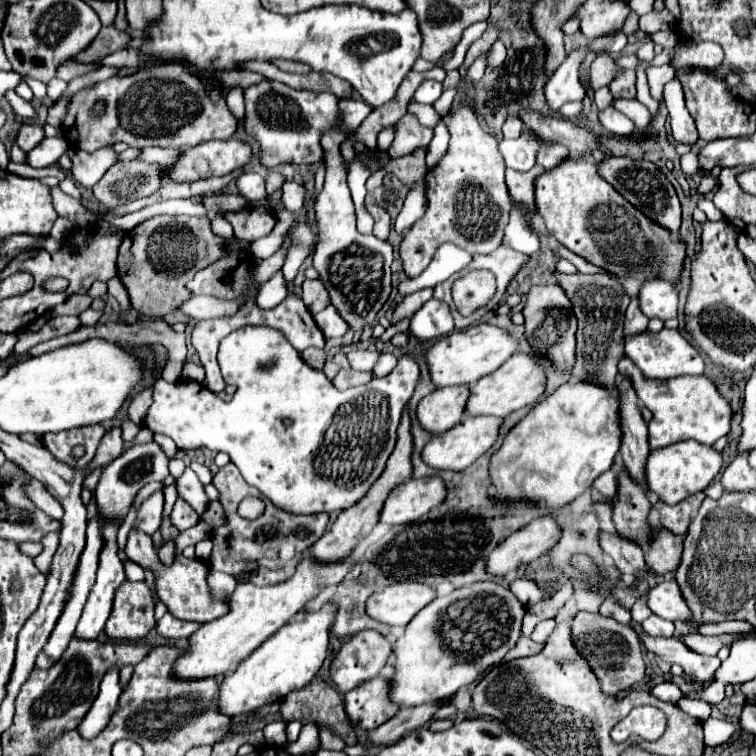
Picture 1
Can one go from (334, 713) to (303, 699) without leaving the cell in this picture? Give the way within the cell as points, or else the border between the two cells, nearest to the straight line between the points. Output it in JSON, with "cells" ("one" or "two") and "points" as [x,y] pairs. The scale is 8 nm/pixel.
{"cells":"one","points":[[319,703]]}

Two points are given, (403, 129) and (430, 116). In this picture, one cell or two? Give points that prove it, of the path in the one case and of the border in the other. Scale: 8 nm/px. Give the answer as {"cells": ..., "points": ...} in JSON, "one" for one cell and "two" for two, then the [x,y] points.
{"cells":"two","points":[[407,113],[417,116],[418,120],[424,126],[433,129]]}

